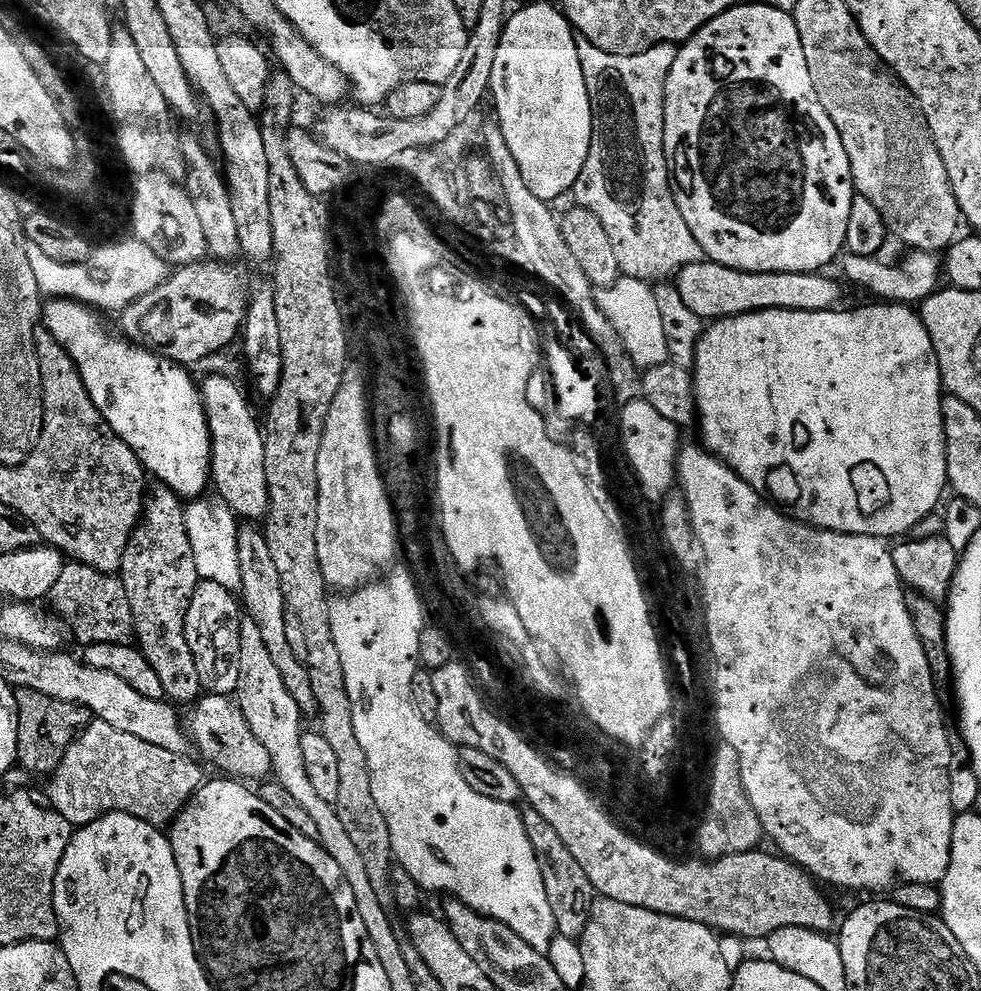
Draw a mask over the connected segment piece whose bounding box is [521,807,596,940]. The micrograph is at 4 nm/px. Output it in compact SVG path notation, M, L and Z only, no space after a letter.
M525 807L521 811L521 816L526 826L527 837L534 847L535 857L538 858L538 866L546 887L546 898L550 910L554 913L557 933L564 937L579 939L584 935L596 901L593 883L587 877L586 870L575 861L574 854L570 853L562 838L555 833L554 826L551 826L542 814L533 808Z

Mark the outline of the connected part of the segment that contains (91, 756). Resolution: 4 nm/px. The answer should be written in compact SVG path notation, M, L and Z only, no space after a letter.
M93 719L88 729L79 733L66 750L62 762L55 772L51 773L49 780L52 781L48 784L47 803L55 812L62 814L66 822L74 826L93 824L111 812L125 812L128 816L164 830L188 805L192 795L206 783L206 775L204 776L203 770L188 756L179 756L170 750L162 750L162 746L150 746L150 742L142 742L142 738L126 734L123 730L110 726L110 722Z

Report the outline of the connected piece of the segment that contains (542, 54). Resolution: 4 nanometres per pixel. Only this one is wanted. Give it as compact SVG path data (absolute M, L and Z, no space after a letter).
M528 4L507 17L498 54L494 54L490 89L491 99L496 99L500 129L522 170L522 178L526 178L526 186L535 196L549 202L555 202L563 192L571 193L582 166L586 166L592 136L591 100L579 60L578 36L563 11L552 4Z

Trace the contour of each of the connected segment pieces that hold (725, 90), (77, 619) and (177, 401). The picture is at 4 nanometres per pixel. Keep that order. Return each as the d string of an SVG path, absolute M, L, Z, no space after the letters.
M744 2L740 7L714 18L684 41L666 78L665 153L670 161L672 193L678 202L678 210L682 210L682 218L686 218L690 234L694 234L698 246L709 261L738 271L816 274L827 269L824 267L845 251L846 226L850 222L850 206L854 195L850 158L846 154L846 146L842 146L842 134L838 134L838 126L834 126L830 114L826 114L826 106L818 102L818 90L814 90L814 82L810 82L806 50L802 50L802 38L791 11L766 6L763 2Z
M65 563L62 574L58 574L58 582L54 582L50 604L68 625L71 635L76 635L80 646L133 643L136 635L134 610L130 610L130 598L119 575L91 568L88 564Z
M52 298L43 305L43 327L47 328L50 334L54 334L56 341L68 351L70 358L78 366L82 382L86 386L86 390L90 394L90 398L94 402L94 406L98 406L98 410L102 414L102 418L106 418L106 422L110 426L110 430L114 430L114 434L118 434L118 438L122 438L122 442L126 442L126 446L130 446L130 450L134 450L134 454L140 459L144 465L145 473L157 476L159 483L175 492L181 500L191 502L197 498L203 497L207 488L210 488L212 478L212 439L210 438L210 426L208 425L208 415L204 409L204 399L200 396L200 384L192 381L192 376L187 367L175 364L173 360L167 360L164 356L157 356L154 352L140 347L139 344L125 338L123 335L117 334L115 331L108 332L108 328L103 324L101 313L97 309L90 308L86 304L80 304L76 300L62 300Z

